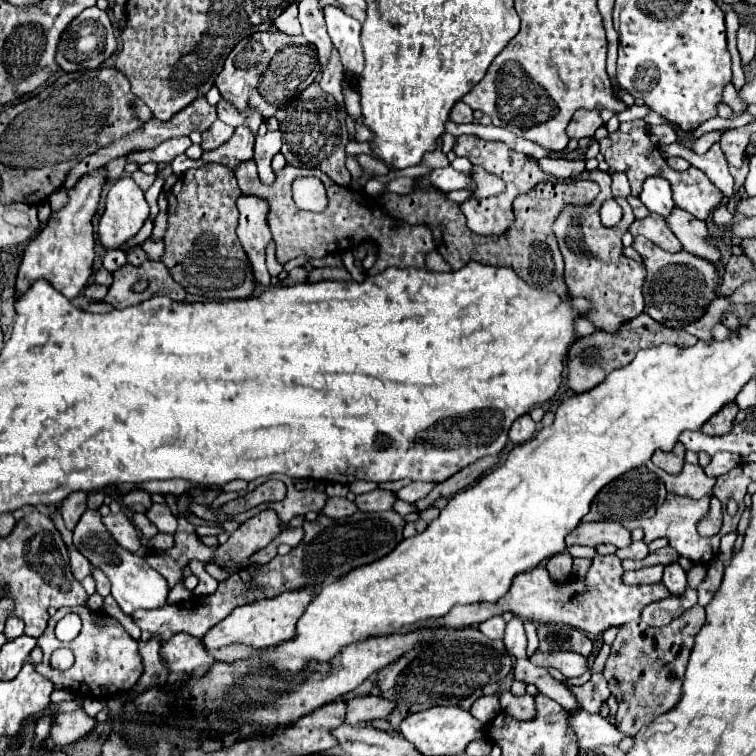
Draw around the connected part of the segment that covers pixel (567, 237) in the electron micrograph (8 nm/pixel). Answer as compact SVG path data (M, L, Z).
M600 169L586 171L586 179L592 179L600 185L598 199L592 201L590 207L566 207L560 217L554 223L554 233L560 243L560 251L564 255L566 263L566 285L570 299L584 297L590 301L590 309L582 313L584 319L592 321L598 329L604 331L616 331L624 321L638 317L644 311L644 297L642 297L642 285L646 277L646 269L642 263L636 263L632 259L624 259L622 255L622 241L620 237L628 231L628 227L634 221L632 209L626 199L618 197L618 205L624 209L624 217L618 223L618 227L604 227L600 221L600 207L608 199L616 199L612 195L610 183L612 177Z

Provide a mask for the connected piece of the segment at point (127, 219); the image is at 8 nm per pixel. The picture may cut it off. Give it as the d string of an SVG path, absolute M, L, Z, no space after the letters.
M130 177L118 179L106 195L106 207L98 221L98 239L102 247L120 249L134 239L148 215L150 209L144 191Z

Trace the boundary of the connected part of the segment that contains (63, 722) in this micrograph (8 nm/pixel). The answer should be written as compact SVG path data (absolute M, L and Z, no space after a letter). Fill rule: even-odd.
M72 711L72 713L60 713L56 715L52 727L50 727L50 739L56 745L68 745L76 739L90 733L96 725L96 719L88 717L84 711Z

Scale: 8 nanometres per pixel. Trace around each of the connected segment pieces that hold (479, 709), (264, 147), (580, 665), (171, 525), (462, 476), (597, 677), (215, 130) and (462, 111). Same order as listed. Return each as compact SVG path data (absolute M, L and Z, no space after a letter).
M484 695L480 699L476 699L470 707L470 715L476 717L482 725L492 723L492 719L498 715L500 711L500 699L496 695Z
M268 131L264 137L256 137L256 147L254 147L254 161L258 165L258 175L264 185L276 181L276 175L270 169L272 157L280 151L282 147L282 135L280 131Z
M536 651L530 661L538 667L556 667L564 677L580 677L588 671L588 659L578 653L540 653Z
M154 503L150 507L150 511L146 511L146 515L158 527L160 533L172 533L172 531L176 531L176 517L174 517L174 513L170 511L168 505Z
M484 457L484 459L478 459L476 463L464 467L464 471L458 471L456 475L448 477L444 483L438 483L438 485L434 487L434 491L428 493L428 497L416 501L414 507L418 507L420 511L424 511L424 509L428 509L438 497L452 497L452 495L456 495L456 493L468 489L482 473L486 473L488 469L492 469L496 463L498 463L498 457Z
M592 673L590 681L586 681L580 687L570 687L570 691L576 695L576 701L580 703L580 707L590 713L598 713L600 703L606 701L610 695L608 683L602 673Z
M216 119L216 121L212 123L212 127L202 133L202 145L200 145L200 147L202 147L204 151L214 149L214 147L220 147L220 145L226 143L228 137L232 137L232 133L234 133L232 127L228 127L228 125L222 123L220 119Z
M458 101L450 111L450 119L454 123L472 123L472 109L466 103Z

